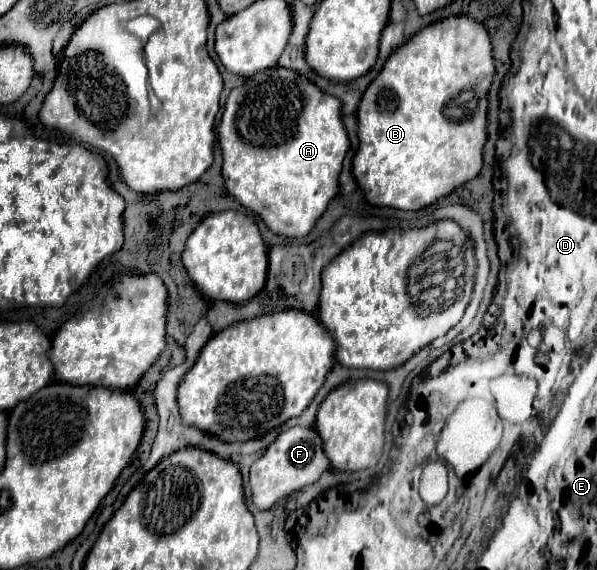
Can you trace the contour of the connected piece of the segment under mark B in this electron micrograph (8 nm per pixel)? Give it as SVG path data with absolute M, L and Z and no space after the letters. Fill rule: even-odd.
M451 16L445 20L439 20L435 24L425 26L423 30L419 30L413 38L409 38L405 44L401 44L385 62L383 70L377 74L377 78L367 86L359 108L357 108L357 136L359 136L359 148L355 152L353 158L353 176L357 180L357 184L361 186L365 200L373 206L387 206L387 208L397 208L397 210L421 210L425 206L435 204L439 198L451 194L453 190L457 190L459 186L463 186L465 182L473 180L483 164L483 144L487 140L487 92L491 86L491 80L495 76L495 66L493 66L493 50L491 50L491 38L487 34L487 30L471 20L469 16Z

